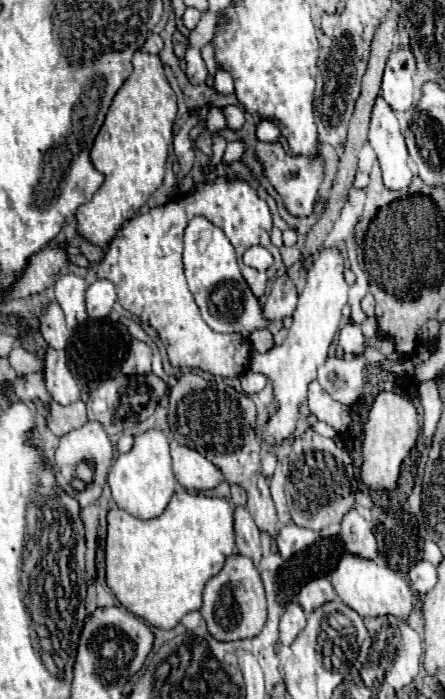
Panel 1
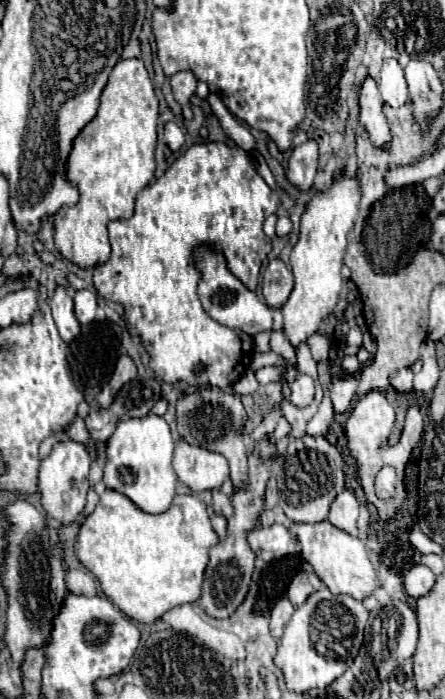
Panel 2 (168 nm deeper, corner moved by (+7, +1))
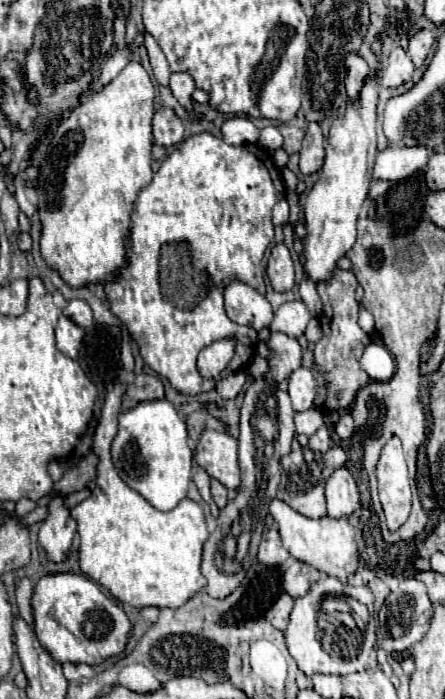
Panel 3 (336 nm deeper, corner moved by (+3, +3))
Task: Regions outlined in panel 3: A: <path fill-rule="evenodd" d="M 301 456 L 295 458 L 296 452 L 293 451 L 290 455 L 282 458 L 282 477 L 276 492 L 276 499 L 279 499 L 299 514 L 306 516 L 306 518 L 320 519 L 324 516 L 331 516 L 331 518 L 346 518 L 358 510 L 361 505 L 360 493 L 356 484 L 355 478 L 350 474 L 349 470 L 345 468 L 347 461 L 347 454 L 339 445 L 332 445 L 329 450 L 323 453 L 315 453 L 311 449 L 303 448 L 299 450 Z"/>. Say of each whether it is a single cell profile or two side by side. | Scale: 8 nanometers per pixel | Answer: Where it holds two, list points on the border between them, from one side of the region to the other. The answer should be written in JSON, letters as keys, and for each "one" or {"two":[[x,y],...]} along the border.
{"A":{"two":[[344,467],[337,469],[324,483],[325,511],[328,514]]}}

